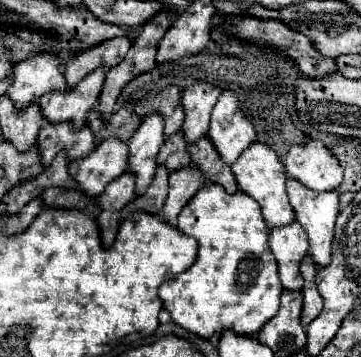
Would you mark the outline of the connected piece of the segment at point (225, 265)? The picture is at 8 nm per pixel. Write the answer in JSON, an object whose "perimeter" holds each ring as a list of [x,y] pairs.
{"perimeter":[[[207,182],[181,210],[177,228],[197,240],[199,252],[191,268],[177,274],[171,282],[163,282],[159,286],[159,298],[163,300],[163,306],[171,312],[171,320],[203,338],[215,338],[229,328],[245,336],[257,334],[261,326],[279,312],[283,292],[281,280],[277,278],[277,262],[273,262],[273,252],[267,246],[269,228],[257,202],[241,190],[237,190],[237,194],[225,194],[221,186],[213,186],[211,182]]]}

